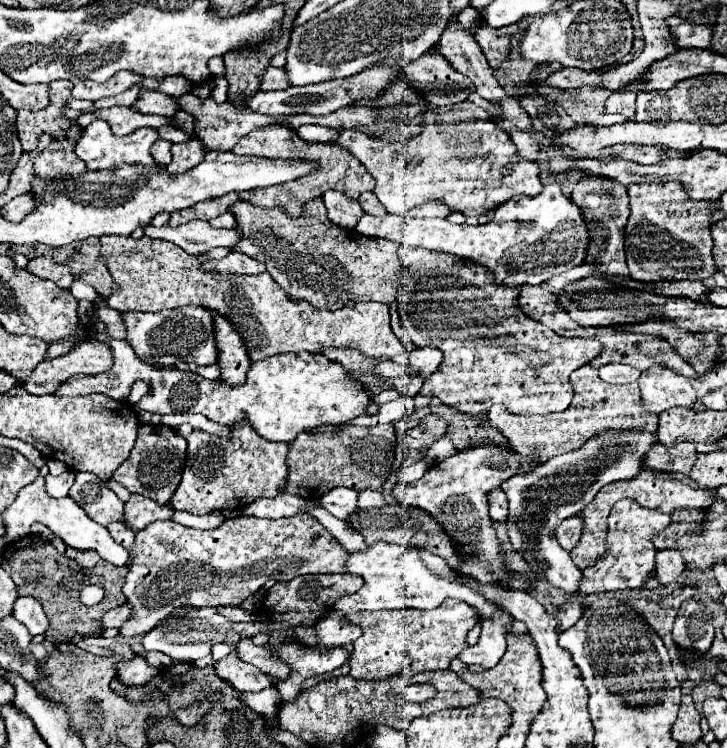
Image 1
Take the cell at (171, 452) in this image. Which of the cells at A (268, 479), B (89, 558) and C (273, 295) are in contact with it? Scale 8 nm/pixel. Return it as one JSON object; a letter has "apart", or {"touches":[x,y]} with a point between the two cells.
{"A":{"touches":[182,470]},"B":"apart","C":"apart"}

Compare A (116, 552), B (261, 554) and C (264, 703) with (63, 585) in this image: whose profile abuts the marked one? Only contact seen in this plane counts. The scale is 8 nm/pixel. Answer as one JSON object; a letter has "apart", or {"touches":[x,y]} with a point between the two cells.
{"A":{"touches":[112,563]},"B":{"touches":[123,583]},"C":"apart"}

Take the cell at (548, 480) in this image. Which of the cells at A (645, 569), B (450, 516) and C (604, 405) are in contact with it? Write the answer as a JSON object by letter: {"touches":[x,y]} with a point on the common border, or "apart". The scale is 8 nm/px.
{"A":{"touches":[578,584]},"B":{"touches":[509,477]},"C":{"touches":[595,435]}}

